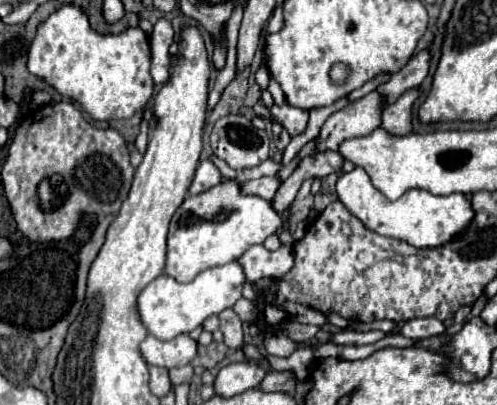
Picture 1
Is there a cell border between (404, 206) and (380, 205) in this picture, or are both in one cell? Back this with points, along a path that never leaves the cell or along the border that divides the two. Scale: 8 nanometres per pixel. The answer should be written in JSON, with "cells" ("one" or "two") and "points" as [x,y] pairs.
{"cells":"one","points":[[390,211]]}

